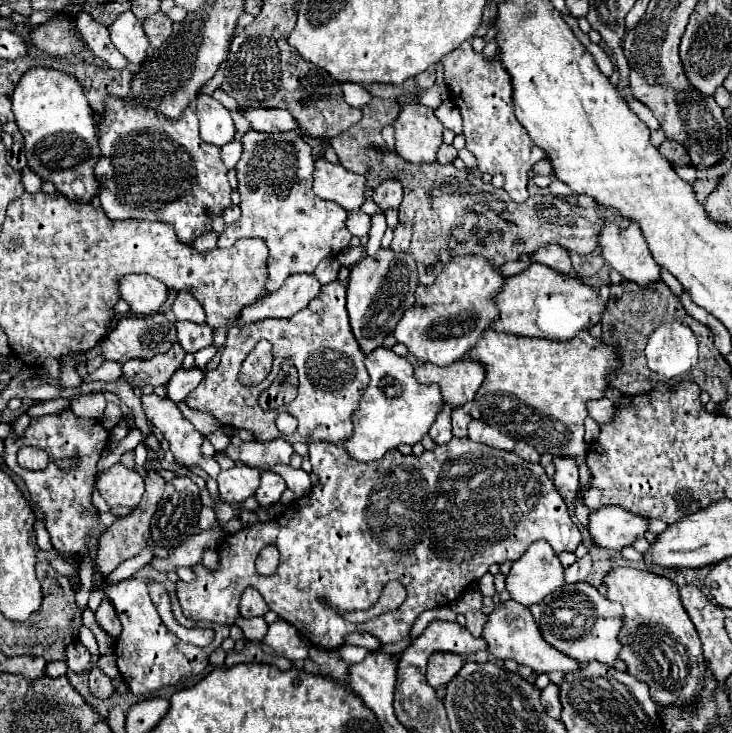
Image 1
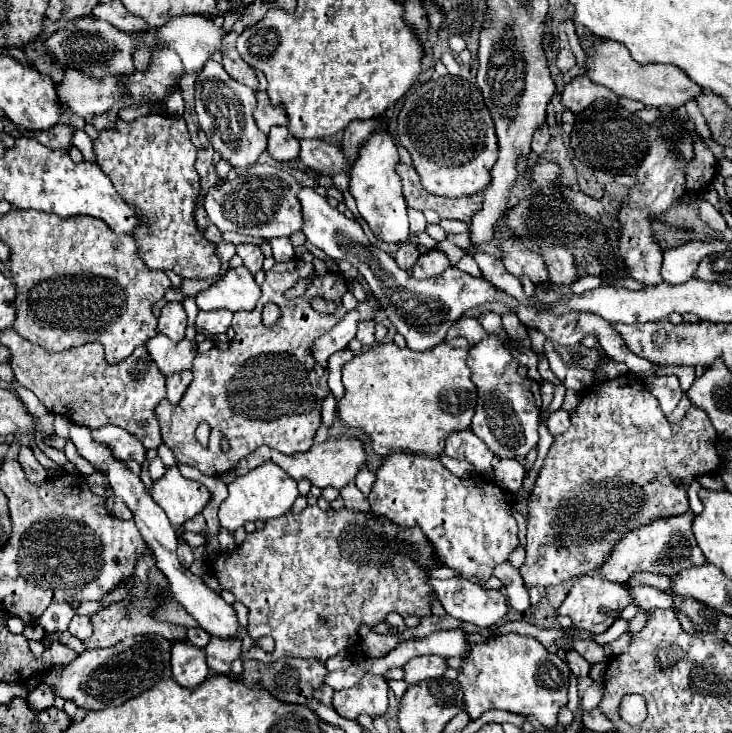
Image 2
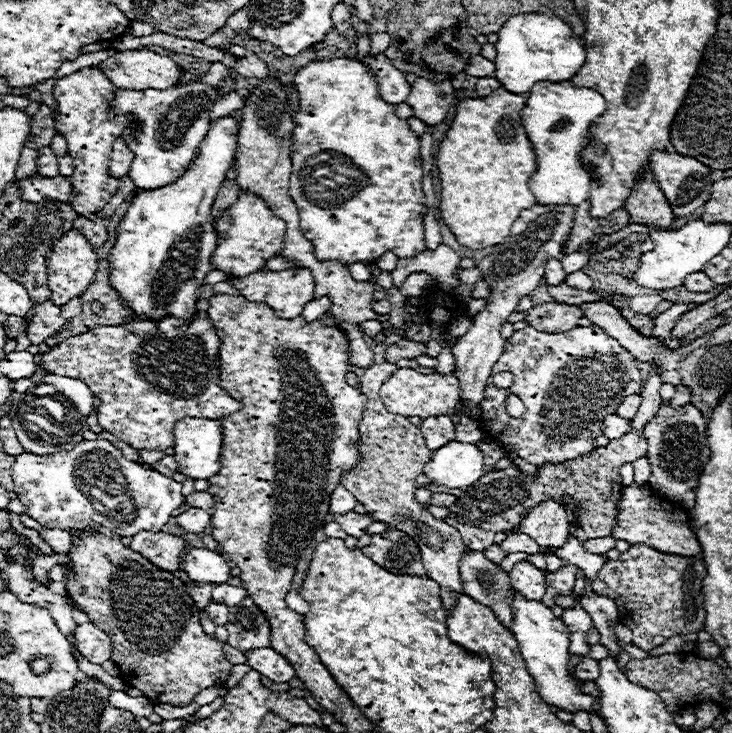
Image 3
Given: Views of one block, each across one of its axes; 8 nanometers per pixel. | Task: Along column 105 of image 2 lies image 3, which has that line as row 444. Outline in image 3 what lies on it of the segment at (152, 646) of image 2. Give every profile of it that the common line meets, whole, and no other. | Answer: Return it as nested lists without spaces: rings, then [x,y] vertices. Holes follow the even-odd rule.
[[[686,404],[684,408],[670,408],[660,406],[660,412],[646,424],[644,438],[648,440],[648,454],[652,466],[652,476],[648,482],[654,492],[660,492],[664,498],[674,500],[682,508],[694,506],[694,490],[698,484],[700,474],[704,472],[706,462],[710,460],[710,446],[706,436],[706,420],[698,408]]]

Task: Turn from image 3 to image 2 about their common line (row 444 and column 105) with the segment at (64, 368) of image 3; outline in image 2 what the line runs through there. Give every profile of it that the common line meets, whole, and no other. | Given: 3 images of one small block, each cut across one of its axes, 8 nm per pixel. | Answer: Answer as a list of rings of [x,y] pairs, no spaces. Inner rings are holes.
[[[156,114],[136,118],[130,124],[118,120],[116,130],[100,132],[100,138],[94,142],[94,152],[98,158],[98,166],[112,180],[112,184],[116,186],[120,196],[126,200],[126,204],[132,208],[138,206],[150,222],[148,226],[142,222],[142,228],[134,232],[134,240],[138,242],[138,252],[144,258],[146,266],[158,268],[158,270],[172,270],[182,278],[216,278],[220,270],[220,260],[214,252],[214,244],[208,242],[198,232],[196,222],[194,222],[196,198],[200,194],[200,176],[194,168],[196,148],[190,142],[186,122],[182,118],[156,116]]]

